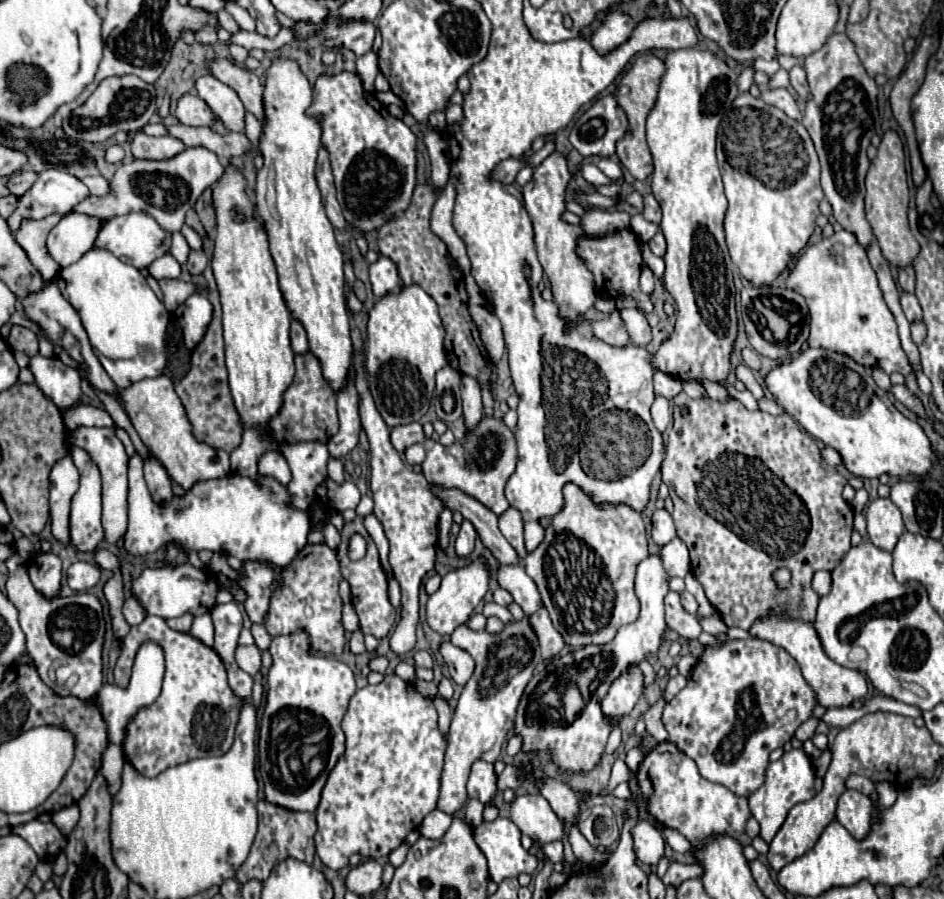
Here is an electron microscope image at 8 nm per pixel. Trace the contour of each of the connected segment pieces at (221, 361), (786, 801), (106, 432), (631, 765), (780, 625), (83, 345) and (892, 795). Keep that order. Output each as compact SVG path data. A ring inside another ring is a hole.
M205 292L205 296L215 306L213 320L209 324L207 336L197 344L197 348L191 354L191 368L185 374L185 378L175 386L177 396L181 398L187 418L193 426L193 436L217 450L231 452L241 442L241 424L239 416L233 408L233 400L229 394L227 384L227 370L225 370L225 358L223 358L223 330L221 330L221 302L217 292Z
M793 748L791 752L785 752L777 762L771 762L767 766L765 772L765 784L761 788L757 788L751 796L749 796L749 808L753 812L753 818L759 822L761 826L761 838L769 844L777 830L783 826L789 810L805 800L811 800L815 796L814 788L815 774L813 764L809 760L809 756L803 750Z
M77 428L75 430L75 444L87 450L93 462L101 470L103 478L103 528L105 540L115 544L127 530L127 462L129 456L121 440L115 436L115 428Z
M633 748L633 750L629 750L627 752L627 758L625 758L625 764L627 764L627 768L629 770L637 770L639 768L639 764L643 762L643 754L641 754L641 750L639 748Z
M769 612L767 616L761 616L753 622L749 634L753 638L761 638L767 642L773 642L775 646L785 648L801 666L801 672L805 676L805 680L809 682L809 686L815 690L817 700L821 706L825 708L837 708L837 706L851 706L853 700L859 700L867 694L867 680L861 672L839 666L837 662L833 662L819 640L819 634L813 626L813 622L803 622L797 618L787 616L787 612Z
M51 282L51 286L47 284L43 290L39 290L35 294L29 294L27 298L23 298L23 306L25 306L25 316L31 318L31 320L35 320L41 326L41 330L53 342L61 344L81 364L81 368L87 372L89 382L95 388L99 388L103 392L109 392L113 396L117 394L117 386L113 384L113 380L109 378L109 374L105 374L105 368L101 366L101 362L97 360L97 356L95 356L95 352L93 352L93 348L89 344L89 338L85 334L85 328L81 326L81 318L79 318L77 310L73 310L73 306L69 306L69 302L65 302L65 298L63 298L61 290L55 286L55 282Z
M888 782L875 783L879 796L879 803L884 808L888 808L894 804L897 799L896 789Z

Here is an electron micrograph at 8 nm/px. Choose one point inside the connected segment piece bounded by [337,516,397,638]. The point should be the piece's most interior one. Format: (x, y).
(368, 583)

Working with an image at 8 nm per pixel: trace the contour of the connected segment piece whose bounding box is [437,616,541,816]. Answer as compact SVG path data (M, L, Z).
M529 616L523 620L511 620L503 626L501 632L475 632L469 626L459 626L451 634L451 644L469 652L475 660L475 672L465 684L453 720L447 734L449 746L445 754L445 766L441 774L441 790L437 808L445 814L455 814L467 802L467 776L475 760L495 762L501 754L501 746L507 740L509 730L513 728L515 710L519 698L533 676L535 666L541 662L541 648L533 626L529 626Z

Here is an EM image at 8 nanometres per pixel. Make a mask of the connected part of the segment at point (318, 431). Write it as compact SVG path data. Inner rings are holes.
M307 352L303 356L295 356L295 366L297 366L297 374L295 374L293 384L287 388L287 392L283 396L283 408L271 420L271 426L269 426L271 438L279 444L301 442L301 440L327 442L339 430L335 394L321 374L319 360L311 352ZM317 374L319 374L319 384L317 384Z

